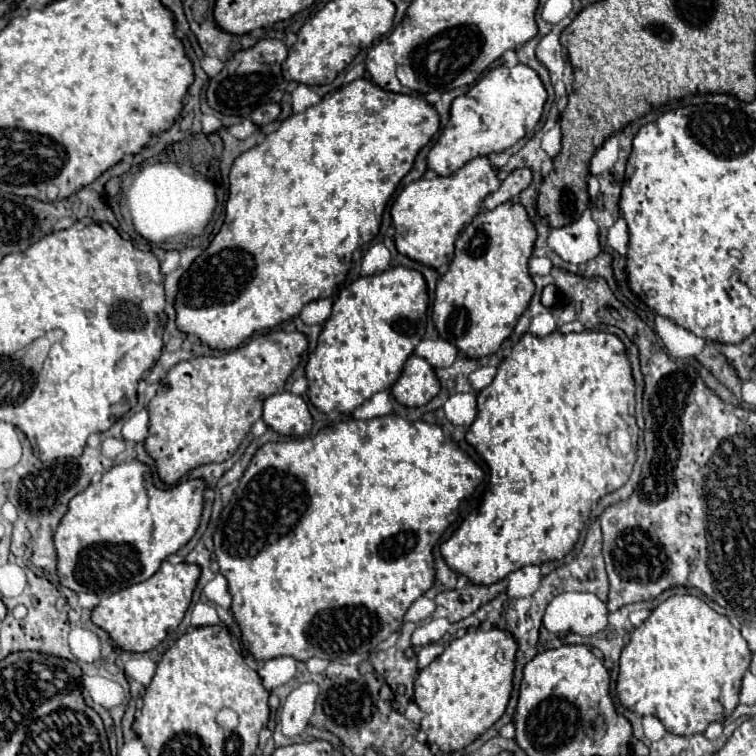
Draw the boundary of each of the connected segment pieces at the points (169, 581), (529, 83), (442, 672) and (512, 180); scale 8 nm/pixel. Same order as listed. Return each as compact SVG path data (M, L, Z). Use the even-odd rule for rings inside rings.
M163 562L161 568L145 582L127 586L107 598L103 598L91 612L93 624L103 628L113 644L127 652L149 652L153 650L169 632L173 632L189 608L191 594L199 580L199 566L195 564L171 564Z
M525 64L513 68L497 66L489 70L475 86L471 86L463 96L457 96L451 104L451 116L435 146L427 154L429 170L439 176L451 176L465 162L477 156L489 156L493 152L503 152L531 132L547 100L547 92L535 72Z
M469 628L465 636L455 638L441 656L417 674L413 700L423 712L419 728L429 736L431 744L445 754L457 752L503 716L513 686L515 652L517 644L509 632Z
M519 168L519 170L513 170L499 186L497 192L489 194L485 200L483 200L483 206L487 210L493 210L497 208L499 204L511 200L513 196L517 196L521 190L525 190L527 186L531 184L531 170L529 168Z

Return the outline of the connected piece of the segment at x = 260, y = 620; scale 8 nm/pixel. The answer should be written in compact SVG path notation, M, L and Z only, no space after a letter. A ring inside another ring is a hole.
M397 414L371 418L371 420L345 420L321 428L315 436L305 440L287 442L267 442L263 444L245 474L239 478L239 486L233 492L229 506L223 508L219 524L213 532L215 560L219 564L219 574L227 578L229 592L233 596L231 614L241 628L241 642L255 660L265 662L277 656L291 656L295 660L309 660L313 656L325 660L343 660L353 652L373 652L379 642L387 640L403 626L403 614L407 608L423 596L435 582L433 568L433 546L445 532L445 528L459 516L461 498L469 498L473 490L483 482L483 470L451 440L445 438L437 424L427 424L423 420L409 422Z

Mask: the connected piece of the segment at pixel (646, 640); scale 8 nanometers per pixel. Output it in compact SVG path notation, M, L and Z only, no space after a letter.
M675 594L653 608L649 618L631 632L631 640L619 658L617 698L631 712L659 718L671 734L703 734L709 722L725 720L739 704L741 678L747 672L749 662L751 652L745 638L723 614L717 614L697 596Z

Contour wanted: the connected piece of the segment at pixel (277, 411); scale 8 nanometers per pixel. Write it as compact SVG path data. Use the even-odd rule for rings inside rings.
M279 392L263 402L263 418L273 432L281 436L305 436L311 430L313 418L301 396Z

